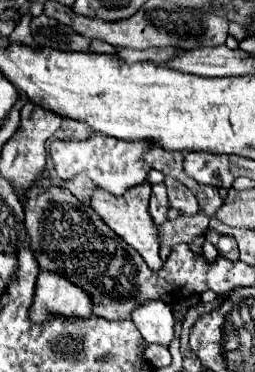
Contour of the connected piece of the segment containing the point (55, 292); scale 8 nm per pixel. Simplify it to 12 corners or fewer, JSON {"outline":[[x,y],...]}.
{"outline":[[39,272],[29,320],[89,318],[89,296]]}

